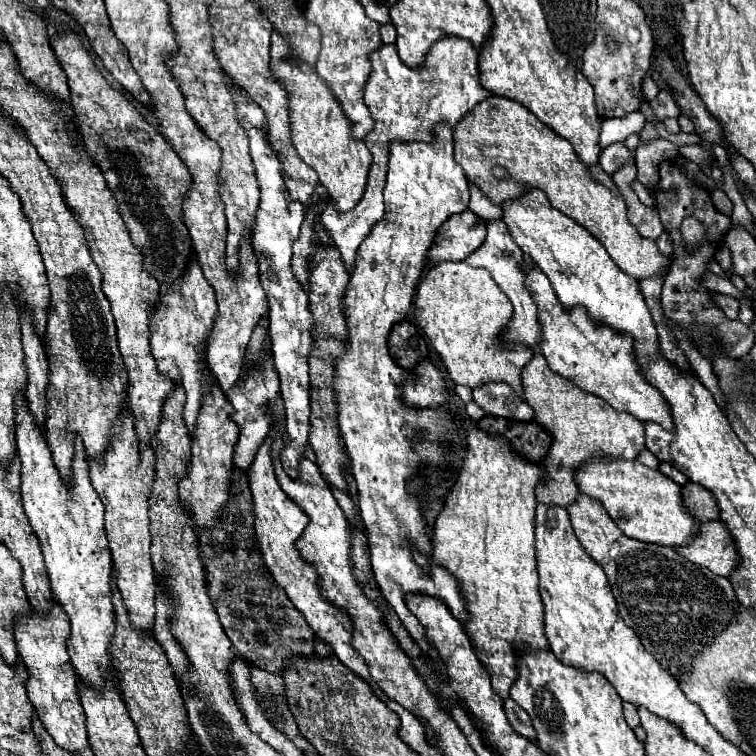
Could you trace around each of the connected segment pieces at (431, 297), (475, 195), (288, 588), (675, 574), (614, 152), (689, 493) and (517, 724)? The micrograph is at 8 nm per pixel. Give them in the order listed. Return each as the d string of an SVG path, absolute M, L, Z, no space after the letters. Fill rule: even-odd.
M444 261L444 263L434 265L424 275L424 279L420 281L416 289L414 317L418 325L424 329L424 333L428 335L434 349L440 353L448 369L448 375L452 377L454 383L474 389L488 381L506 381L508 385L514 387L514 391L520 397L524 397L522 395L522 369L530 361L534 351L524 349L524 347L506 347L498 341L498 333L502 333L502 325L510 321L510 301L490 277L490 273L486 273L486 269L474 269L466 265L464 261L456 261L456 263Z
M470 183L470 205L468 205L468 209L472 209L478 217L482 217L482 219L486 219L486 221L494 221L494 219L502 219L502 207L496 207L496 205L492 205L486 197L484 197L484 193L480 193L480 189L476 187L476 185L472 185Z
M276 423L272 425L268 437L264 439L262 447L258 449L254 461L250 463L246 475L250 481L250 491L252 491L252 501L254 501L254 531L256 531L256 539L258 545L262 545L262 559L270 571L270 575L274 577L274 581L286 591L288 599L294 603L294 607L306 617L308 625L312 627L314 635L318 639L322 639L324 643L328 643L336 657L348 667L352 669L356 675L360 675L364 681L372 683L372 677L368 673L368 665L366 661L360 657L358 651L354 651L352 645L352 621L350 615L340 609L334 607L330 601L326 601L318 589L318 573L314 569L314 565L306 565L306 561L302 559L300 551L296 549L296 541L302 535L302 531L308 525L308 515L298 507L298 503L294 503L278 485L276 481L276 473L272 467L272 457L270 457L270 449L272 443L276 439L276 435L280 433L282 425Z
M578 495L578 499L566 507L574 533L586 553L604 569L608 583L612 587L612 595L618 603L618 611L628 627L634 629L634 633L640 637L644 649L674 677L682 677L686 669L692 669L694 657L700 655L700 651L710 645L714 635L720 635L738 615L740 615L740 601L734 593L734 587L728 577L718 577L710 569L702 565L694 565L686 557L682 557L672 547L662 547L654 543L642 543L638 539L630 539L622 535L622 531L616 527L616 523L606 513L604 505L588 495Z
M618 141L618 143L612 143L612 145L604 147L598 163L602 165L602 169L604 169L608 175L614 175L620 167L624 167L624 165L630 161L630 157L632 157L630 149L628 149L622 141Z
M688 481L682 487L682 495L684 495L684 503L686 507L700 519L700 521L714 521L720 517L720 507L714 499L714 493L710 493L706 487Z
M506 699L504 701L504 709L506 709L506 717L508 717L510 725L514 727L514 731L522 733L530 741L536 741L536 731L532 727L532 721L530 721L528 713L520 705L516 705L514 699Z

